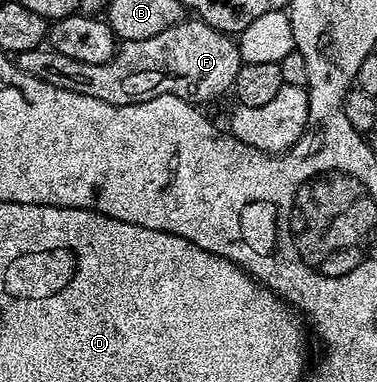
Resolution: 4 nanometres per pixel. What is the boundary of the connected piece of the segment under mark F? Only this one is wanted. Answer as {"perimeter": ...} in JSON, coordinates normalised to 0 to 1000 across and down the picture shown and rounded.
{"perimeter":[[[525,52],[459,63],[459,73],[438,73],[438,84],[395,94],[395,105],[326,110],[308,128],[305,149],[279,168],[225,168],[143,126],[56,136],[45,160],[56,188],[98,199],[98,209],[119,209],[119,220],[141,220],[141,230],[215,241],[215,251],[247,251],[247,262],[279,262],[279,272],[302,277],[363,272],[440,246],[493,267],[541,272],[621,228],[629,188],[647,165],[631,107],[615,92],[589,89],[576,73]]]}

